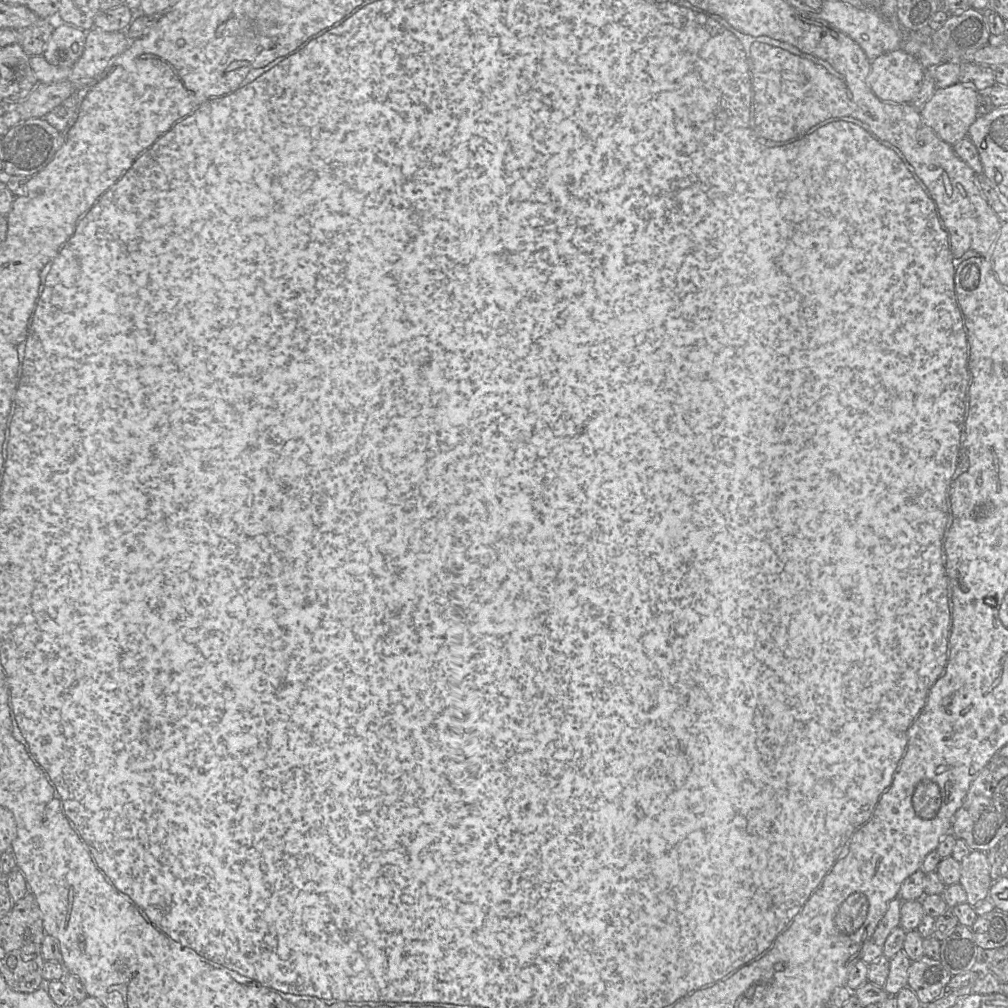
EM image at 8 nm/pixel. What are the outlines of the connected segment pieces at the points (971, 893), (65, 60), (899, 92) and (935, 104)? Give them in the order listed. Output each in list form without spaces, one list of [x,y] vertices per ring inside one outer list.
[[[972,850],[962,859],[960,864],[961,877],[959,883],[966,892],[967,902],[976,906],[982,900],[989,898],[990,887],[993,883],[987,853]]]
[[[55,21],[55,28],[43,52],[48,63],[58,67],[70,67],[82,56],[87,31],[69,23]]]
[[[900,47],[871,61],[867,84],[884,102],[911,103],[922,86],[924,70],[914,56]]]
[[[957,82],[937,88],[920,108],[920,114],[927,126],[953,146],[968,136],[968,130],[978,116],[978,101],[978,91]]]

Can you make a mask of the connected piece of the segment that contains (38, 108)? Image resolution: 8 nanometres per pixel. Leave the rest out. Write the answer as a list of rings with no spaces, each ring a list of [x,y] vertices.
[[[70,81],[38,83],[32,92],[19,102],[19,112],[23,120],[43,118],[61,105],[76,90]]]

